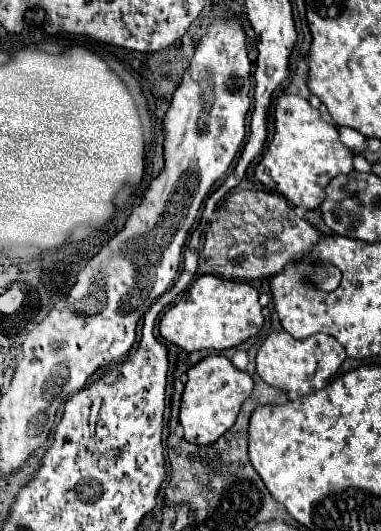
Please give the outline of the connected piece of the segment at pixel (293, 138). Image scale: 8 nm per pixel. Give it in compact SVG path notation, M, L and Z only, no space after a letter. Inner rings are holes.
M282 93L274 103L274 137L268 143L268 149L262 155L262 161L256 165L256 179L284 195L294 207L300 209L318 209L324 201L324 185L336 173L350 173L354 153L342 145L340 135L334 125L326 123L318 109L312 109L310 103L298 95Z

